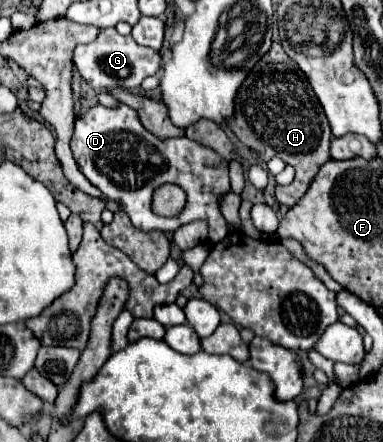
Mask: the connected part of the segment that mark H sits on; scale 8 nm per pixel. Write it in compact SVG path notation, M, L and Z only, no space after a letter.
M275 40L271 50L257 62L255 70L247 76L235 100L235 116L231 120L235 136L263 160L273 156L295 168L295 180L288 185L277 185L275 198L279 204L295 204L313 182L319 168L331 160L329 144L331 130L327 118L311 84L301 68L287 56L281 42Z

